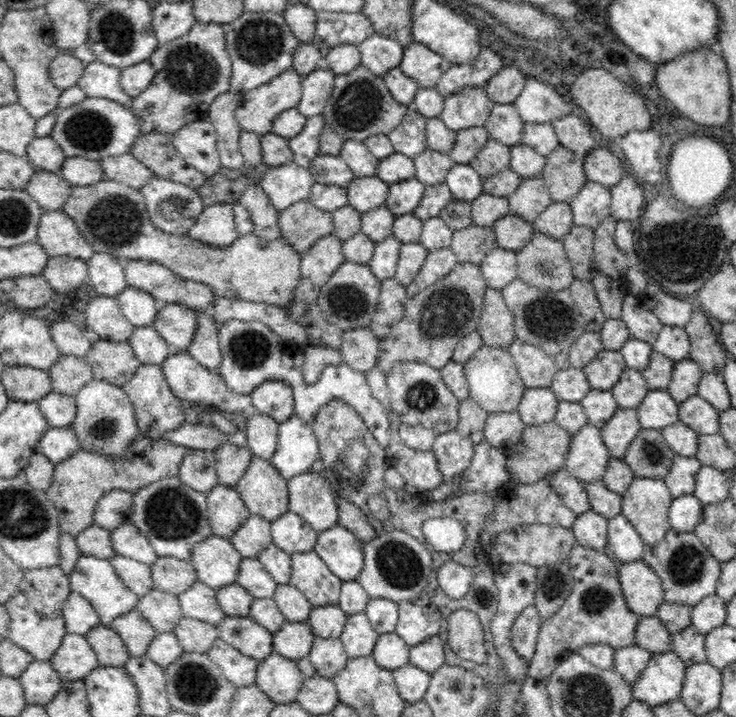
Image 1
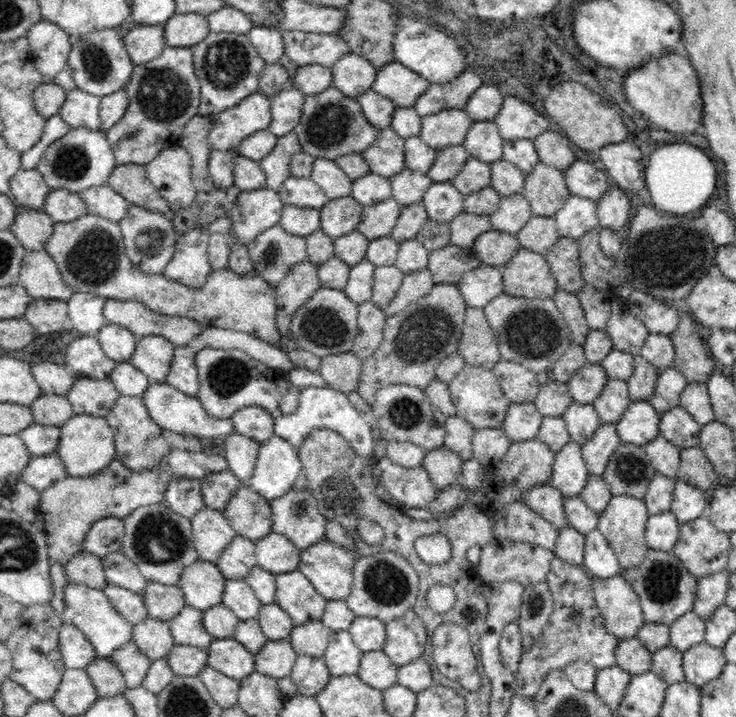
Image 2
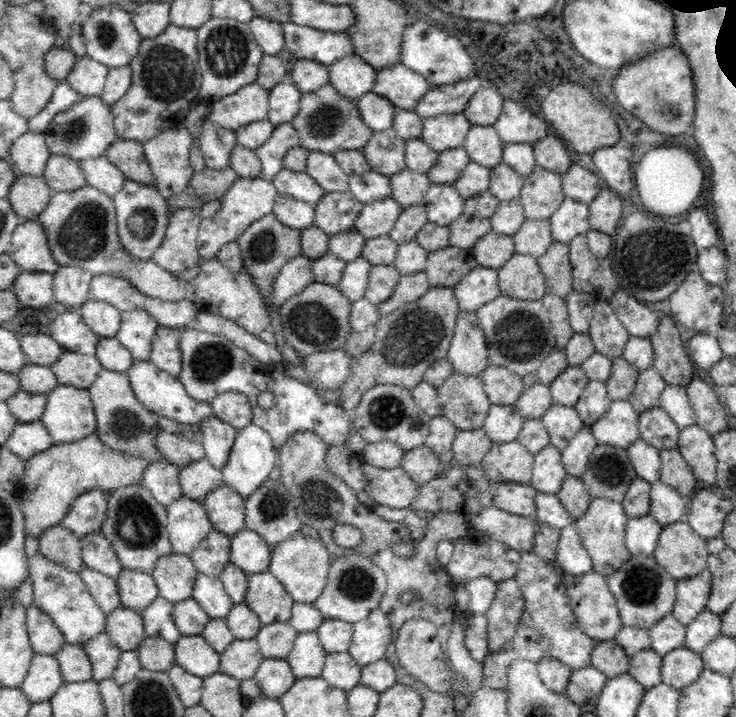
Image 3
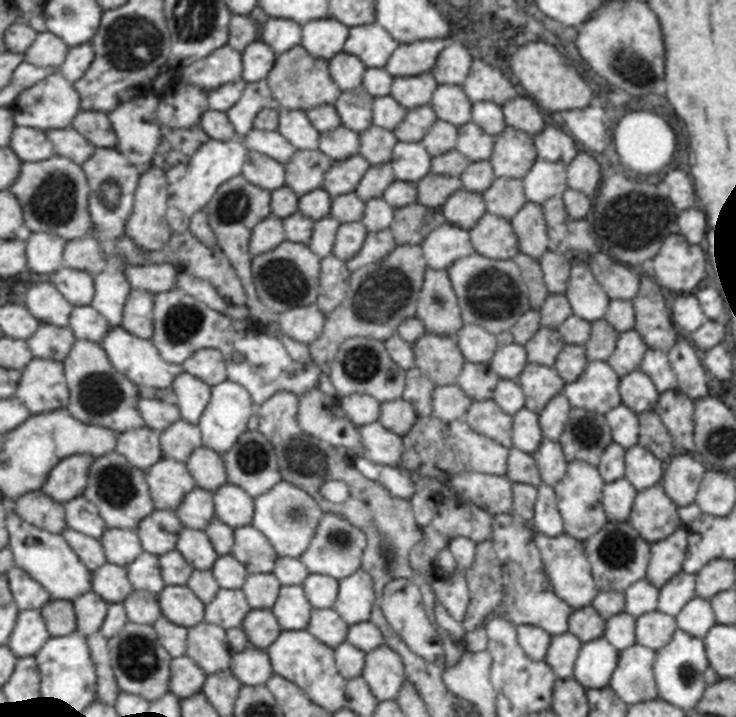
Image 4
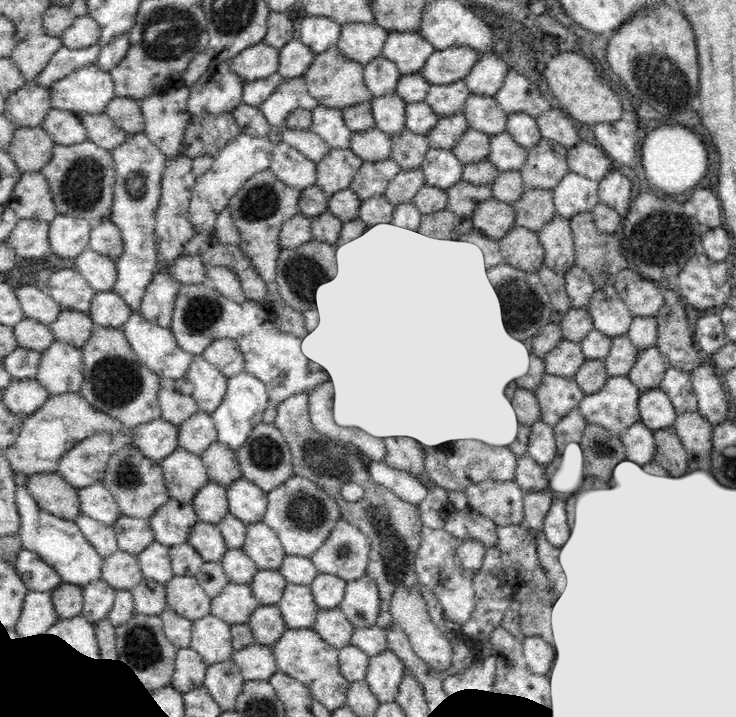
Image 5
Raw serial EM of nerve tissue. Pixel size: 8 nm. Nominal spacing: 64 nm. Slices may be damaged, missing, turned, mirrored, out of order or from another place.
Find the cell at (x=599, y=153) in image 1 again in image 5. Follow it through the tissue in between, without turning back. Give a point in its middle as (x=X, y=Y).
(x=584, y=160)

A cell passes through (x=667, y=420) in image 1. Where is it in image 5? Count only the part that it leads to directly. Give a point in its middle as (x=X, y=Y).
(x=615, y=407)

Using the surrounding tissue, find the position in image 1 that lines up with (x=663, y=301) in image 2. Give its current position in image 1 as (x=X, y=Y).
(x=675, y=296)

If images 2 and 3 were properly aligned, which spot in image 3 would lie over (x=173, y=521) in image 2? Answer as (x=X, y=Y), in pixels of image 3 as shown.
(x=150, y=505)

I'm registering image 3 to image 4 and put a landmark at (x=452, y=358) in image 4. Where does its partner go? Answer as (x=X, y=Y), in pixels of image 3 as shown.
(x=477, y=403)

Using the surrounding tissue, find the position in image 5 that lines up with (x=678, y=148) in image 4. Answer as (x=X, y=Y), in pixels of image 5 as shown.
(x=709, y=167)

